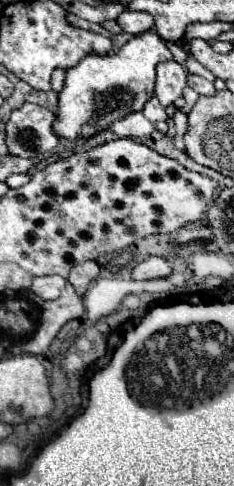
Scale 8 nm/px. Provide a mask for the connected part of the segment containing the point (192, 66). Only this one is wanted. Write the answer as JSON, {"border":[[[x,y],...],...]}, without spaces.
{"border":[[[189,57],[189,61],[187,61],[187,71],[189,73],[195,73],[195,75],[201,75],[201,77],[205,77],[205,79],[209,79],[209,81],[215,81],[215,77],[201,65],[201,63],[197,63],[193,57]]]}

